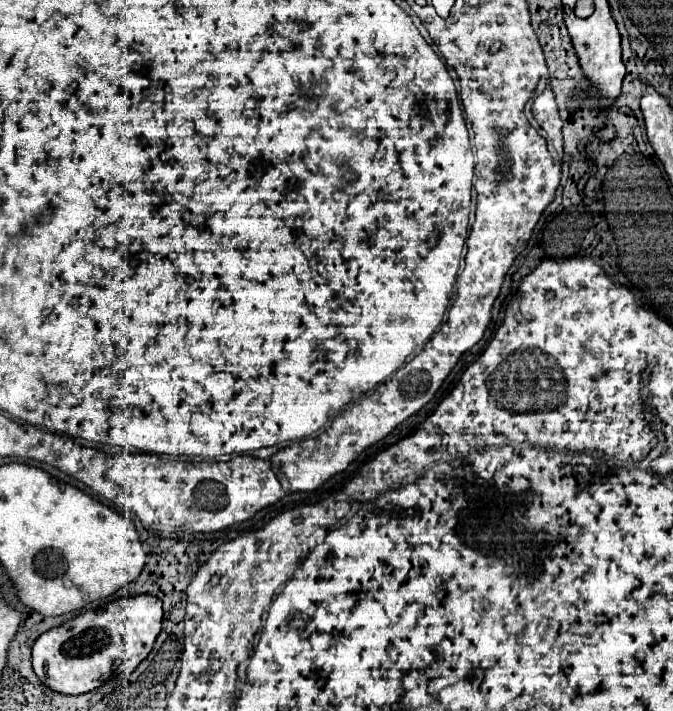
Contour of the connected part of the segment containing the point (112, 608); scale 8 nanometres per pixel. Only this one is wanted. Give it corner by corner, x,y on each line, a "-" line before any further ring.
140,594
118,598
100,610
88,610
44,632
32,646
32,664
38,678
60,694
84,694
102,686
112,674
134,670
152,650
162,626
162,602

